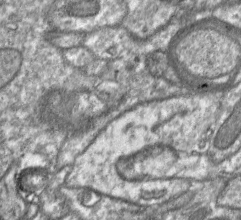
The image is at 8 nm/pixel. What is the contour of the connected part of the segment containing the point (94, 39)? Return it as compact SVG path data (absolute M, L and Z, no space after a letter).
M121 25L101 27L84 34L82 46L87 48L95 58L113 60L128 51L133 40L130 32Z

